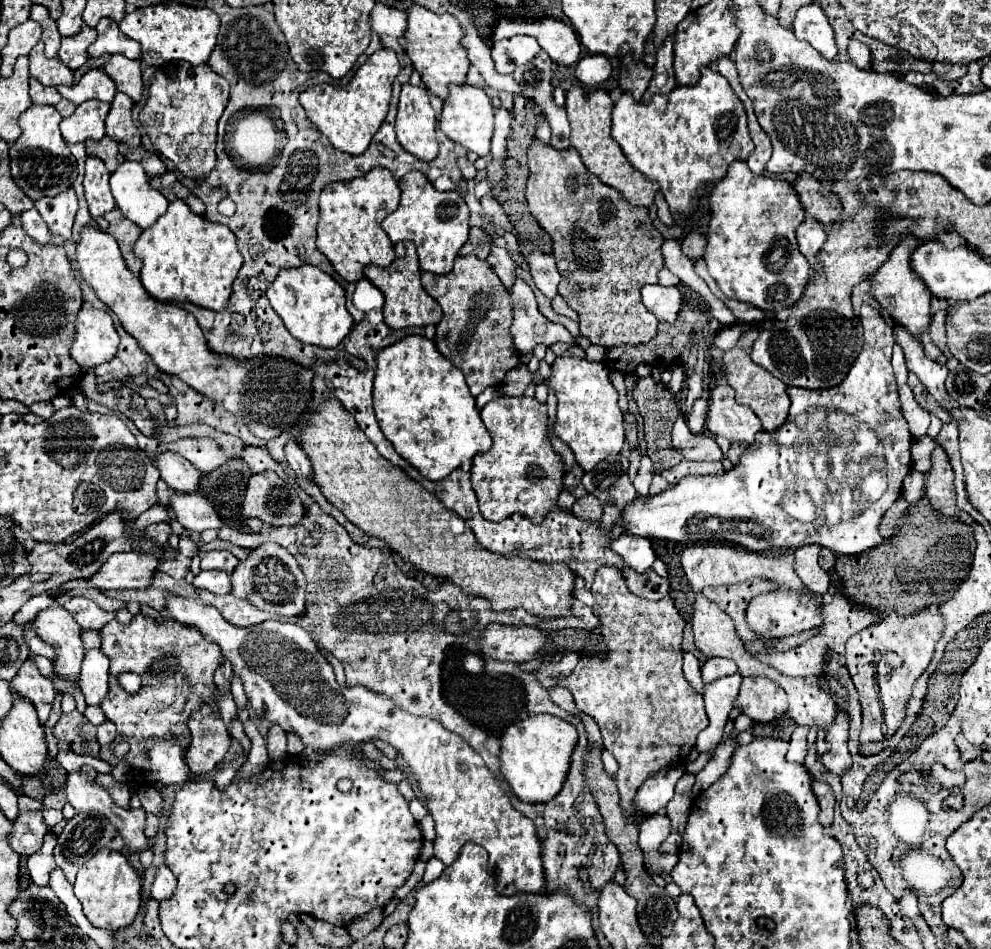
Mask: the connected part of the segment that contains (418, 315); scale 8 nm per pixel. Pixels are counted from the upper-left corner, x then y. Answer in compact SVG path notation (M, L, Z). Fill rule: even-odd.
M398 242L396 260L388 268L366 266L364 276L384 294L384 322L390 328L400 330L406 326L428 326L428 324L438 324L442 320L442 310L438 302L432 296L428 296L420 284L418 254L412 242Z

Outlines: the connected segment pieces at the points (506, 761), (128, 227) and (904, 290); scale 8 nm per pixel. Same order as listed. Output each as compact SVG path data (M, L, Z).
M536 714L534 718L520 720L512 724L502 734L502 752L500 752L500 770L508 780L512 792L528 804L548 802L552 800L564 786L572 752L578 742L578 730L574 724L556 718L552 714Z
M118 208L110 210L104 218L110 222L108 234L112 234L112 236L118 240L120 250L122 250L122 256L124 256L124 260L126 260L126 266L128 266L134 274L138 274L140 268L142 268L142 260L134 256L132 248L134 248L134 242L138 240L138 236L140 236L142 230L140 230L134 222L130 222L128 218L124 218Z
M894 220L894 222L888 222L884 228L880 228L880 236L884 236L884 238L902 236L902 240L890 252L890 258L882 264L880 272L876 272L876 276L872 276L870 284L872 284L872 294L874 294L876 302L880 304L882 312L886 312L894 324L906 328L914 338L920 338L924 332L928 332L928 326L930 326L932 294L924 288L924 284L920 284L920 278L912 272L912 268L908 268L908 256L912 254L912 248L916 248L916 244L918 244L918 240L912 234L908 234L910 226L912 226L912 220Z

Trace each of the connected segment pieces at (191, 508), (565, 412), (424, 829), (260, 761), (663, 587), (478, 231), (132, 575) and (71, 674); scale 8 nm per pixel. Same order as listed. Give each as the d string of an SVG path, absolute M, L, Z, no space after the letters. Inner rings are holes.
M174 492L170 498L170 506L176 512L178 522L194 532L202 532L206 528L222 528L224 522L220 520L216 508L208 498L202 494L178 494Z
M556 358L548 386L556 390L558 398L558 416L554 430L572 448L576 462L586 472L604 458L622 450L624 428L622 412L618 408L618 394L608 380L608 368L602 362L590 362L586 358Z
M427 815L419 822L420 830L425 840L433 841L436 838L434 821L430 815Z
M248 720L244 724L244 732L250 738L251 750L247 762L236 773L236 778L244 778L261 772L268 766L270 761L266 740L260 736L260 732L258 732L258 728L256 728L256 724L252 720Z
M622 568L622 576L628 584L628 590L646 600L660 600L668 596L668 580L658 576L654 570L646 570L644 574L632 572L632 568Z
M470 228L470 238L460 250L460 256L474 254L480 260L486 260L490 254L490 246L492 246L492 238L488 236L488 232L484 232L482 228Z
M120 552L112 554L110 560L102 566L102 570L88 578L86 582L100 590L122 590L122 588L138 588L144 590L152 584L154 574L158 572L160 558L154 554L140 552Z
M54 606L42 610L36 616L34 624L38 628L38 636L56 652L54 672L60 678L76 684L86 652L80 642L80 626L76 624L76 620L62 606Z

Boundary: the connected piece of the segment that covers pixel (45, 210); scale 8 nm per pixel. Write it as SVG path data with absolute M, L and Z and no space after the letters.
M72 188L68 192L62 192L60 196L36 200L36 210L44 218L44 222L48 224L52 234L58 234L66 242L70 242L72 224L74 224L74 216L76 216L76 210L78 210L76 192Z

